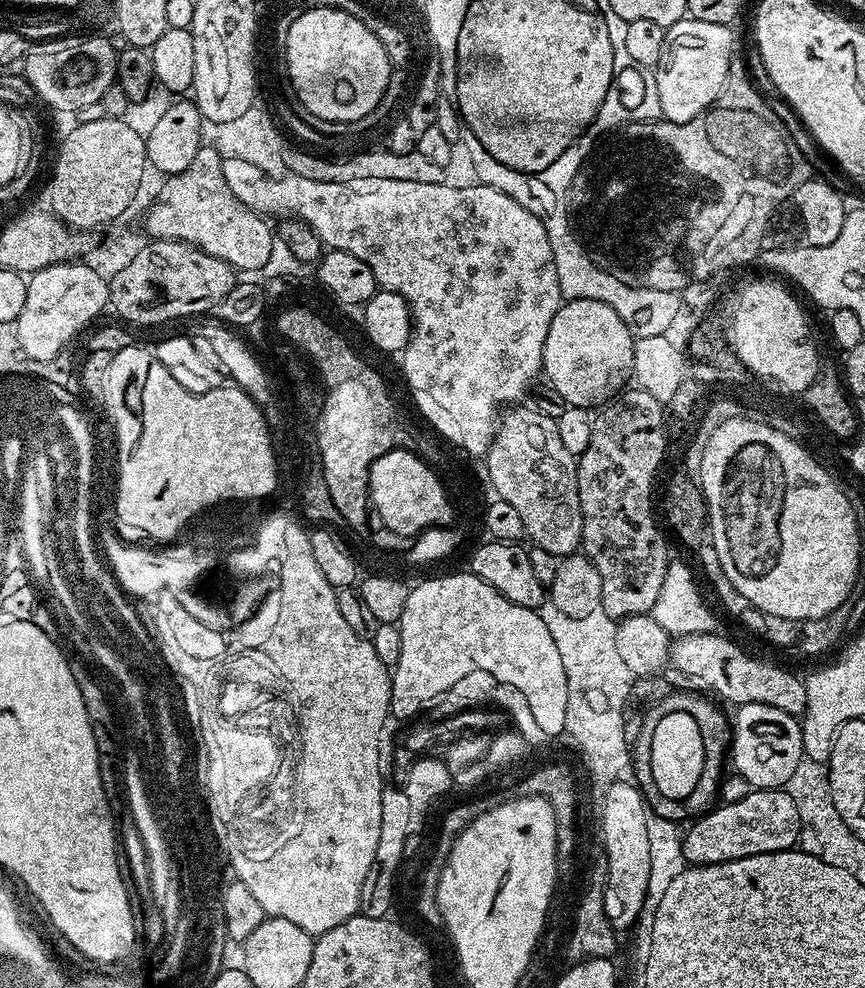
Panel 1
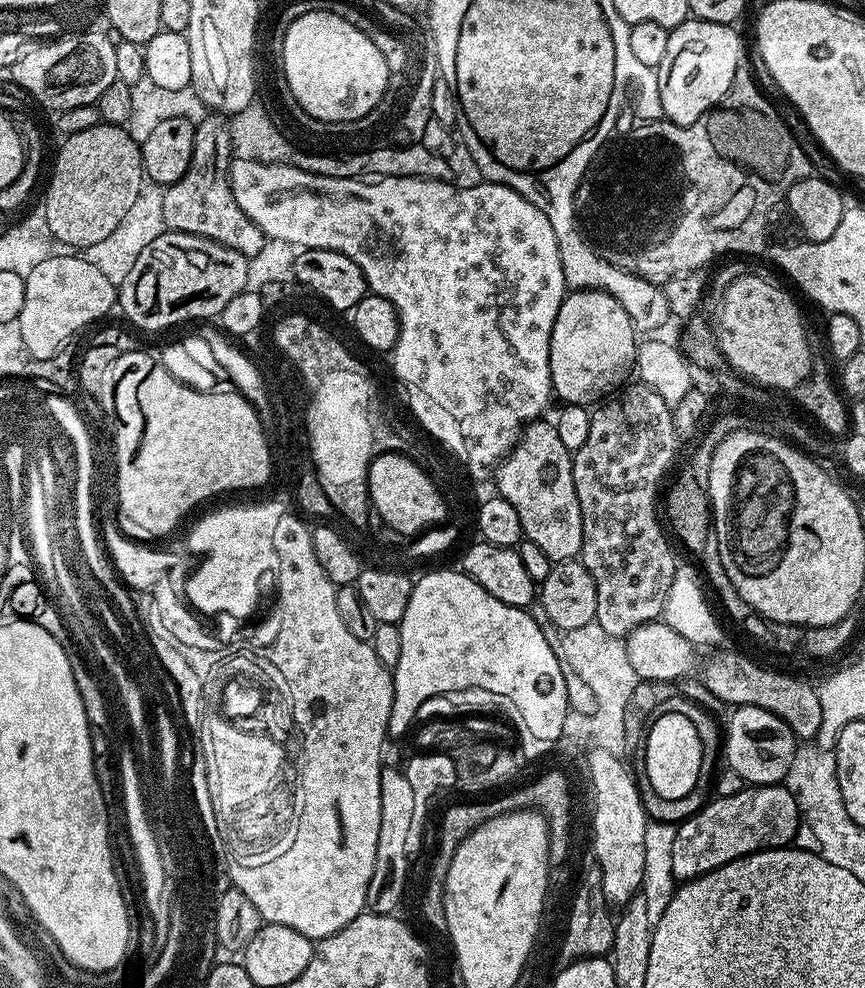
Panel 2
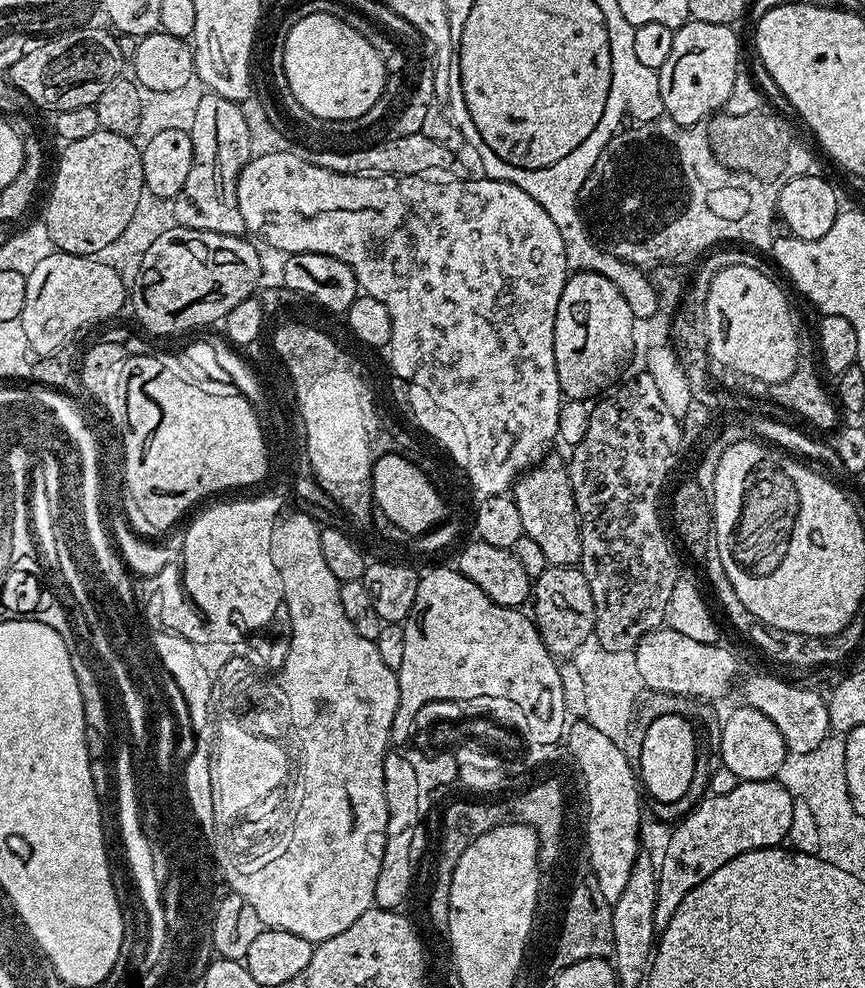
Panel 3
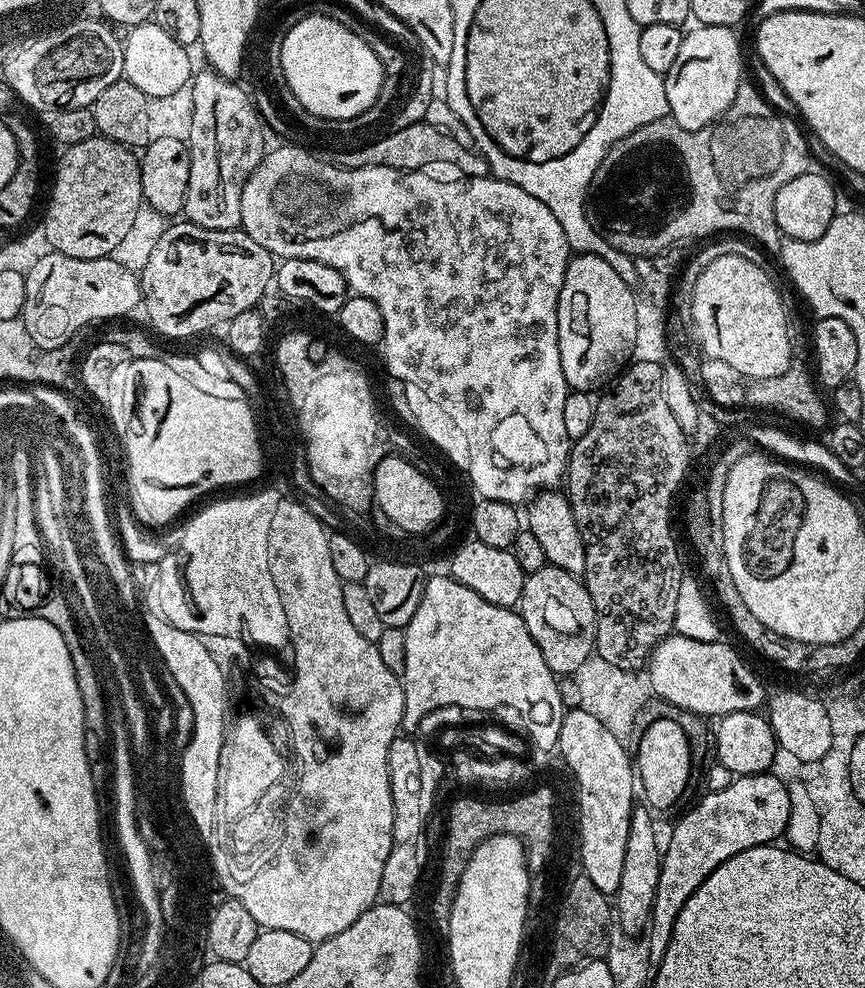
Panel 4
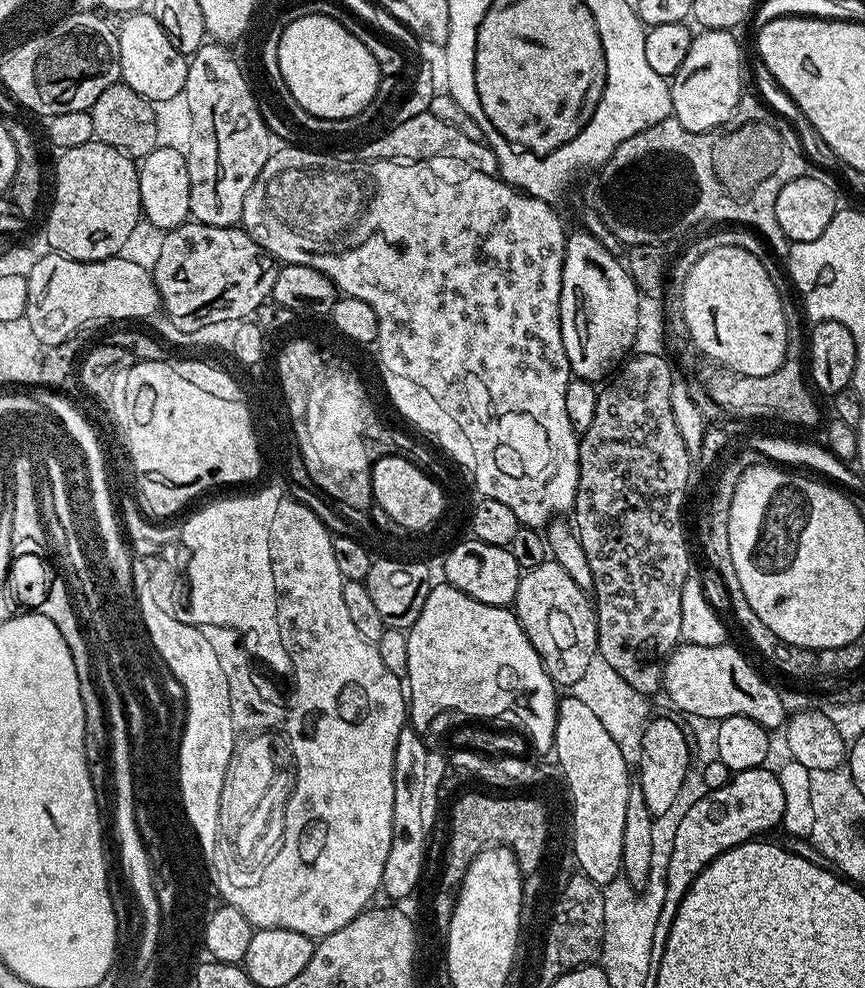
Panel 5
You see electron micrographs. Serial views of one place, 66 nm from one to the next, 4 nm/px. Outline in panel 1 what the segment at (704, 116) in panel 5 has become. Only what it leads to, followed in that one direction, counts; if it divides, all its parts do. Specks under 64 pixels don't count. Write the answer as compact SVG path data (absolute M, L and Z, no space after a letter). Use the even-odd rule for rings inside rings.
M691 18L679 20L666 29L662 58L658 58L654 69L663 119L675 124L690 122L690 118L702 114L721 99L720 91L724 83L725 88L729 83L728 71L732 68L732 31L726 24Z

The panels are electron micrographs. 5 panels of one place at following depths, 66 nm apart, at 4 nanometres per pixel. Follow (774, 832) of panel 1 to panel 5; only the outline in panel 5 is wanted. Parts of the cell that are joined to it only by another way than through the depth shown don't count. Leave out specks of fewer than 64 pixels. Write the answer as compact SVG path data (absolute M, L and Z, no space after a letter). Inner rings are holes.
M768 766L735 773L726 782L726 786L718 786L703 794L705 796L701 800L694 801L685 810L684 817L676 824L676 833L671 833L670 836L674 842L674 854L668 867L668 889L652 947L652 963L656 966L662 962L666 938L670 934L670 926L674 922L678 906L696 875L726 850L763 837L763 832L768 832L771 828L779 829L783 811L786 810L782 785L777 773L772 768L768 769Z

